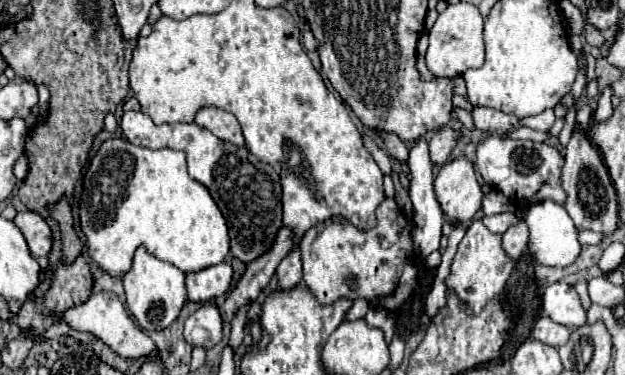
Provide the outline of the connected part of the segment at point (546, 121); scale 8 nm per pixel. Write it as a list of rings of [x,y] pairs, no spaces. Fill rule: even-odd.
[[[544,110],[542,114],[536,114],[536,116],[526,116],[520,120],[522,126],[528,126],[532,130],[540,130],[540,132],[546,132],[550,130],[550,126],[554,124],[554,110]]]

